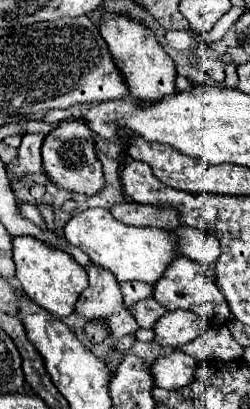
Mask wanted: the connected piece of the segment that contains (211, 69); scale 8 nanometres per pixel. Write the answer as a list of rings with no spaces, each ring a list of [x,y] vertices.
[[[209,58],[207,60],[199,60],[197,62],[197,66],[201,68],[201,72],[205,72],[207,76],[211,76],[211,80],[215,80],[215,82],[223,82],[223,78],[225,78],[225,74],[223,74],[223,64],[221,64],[221,60],[211,60],[209,62]]]

